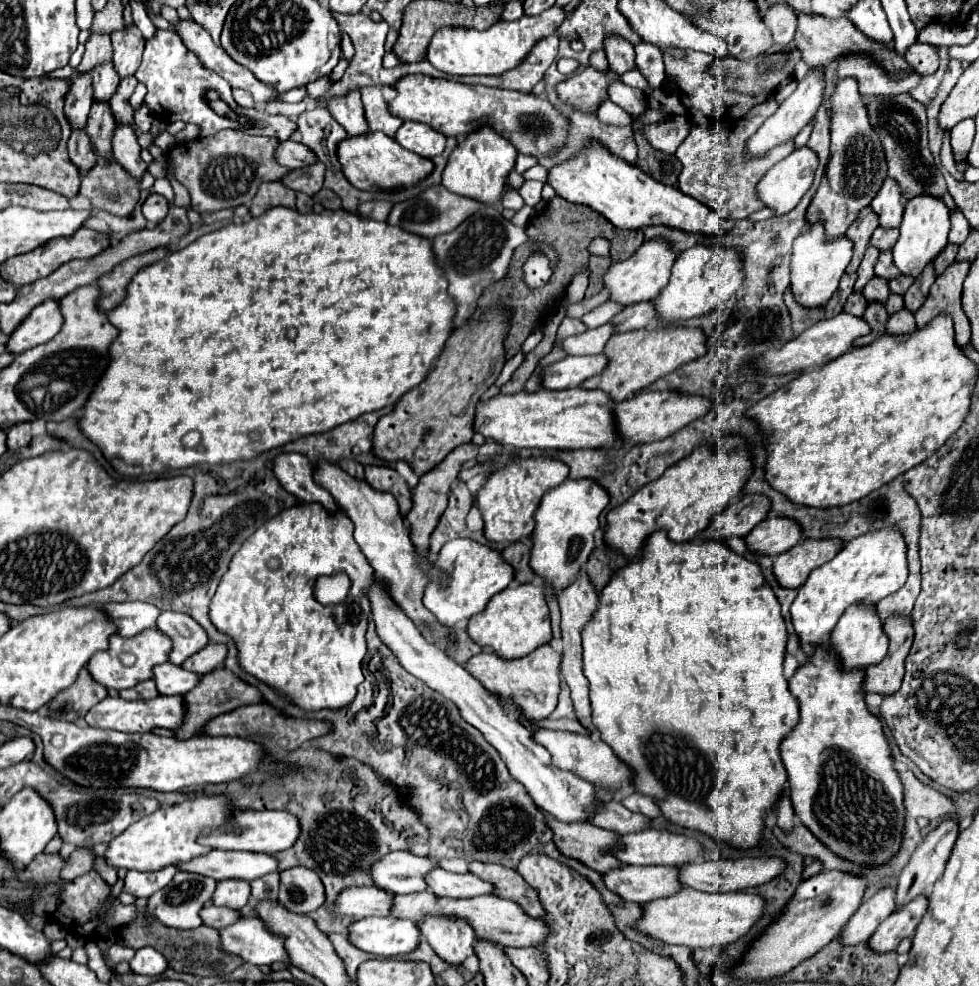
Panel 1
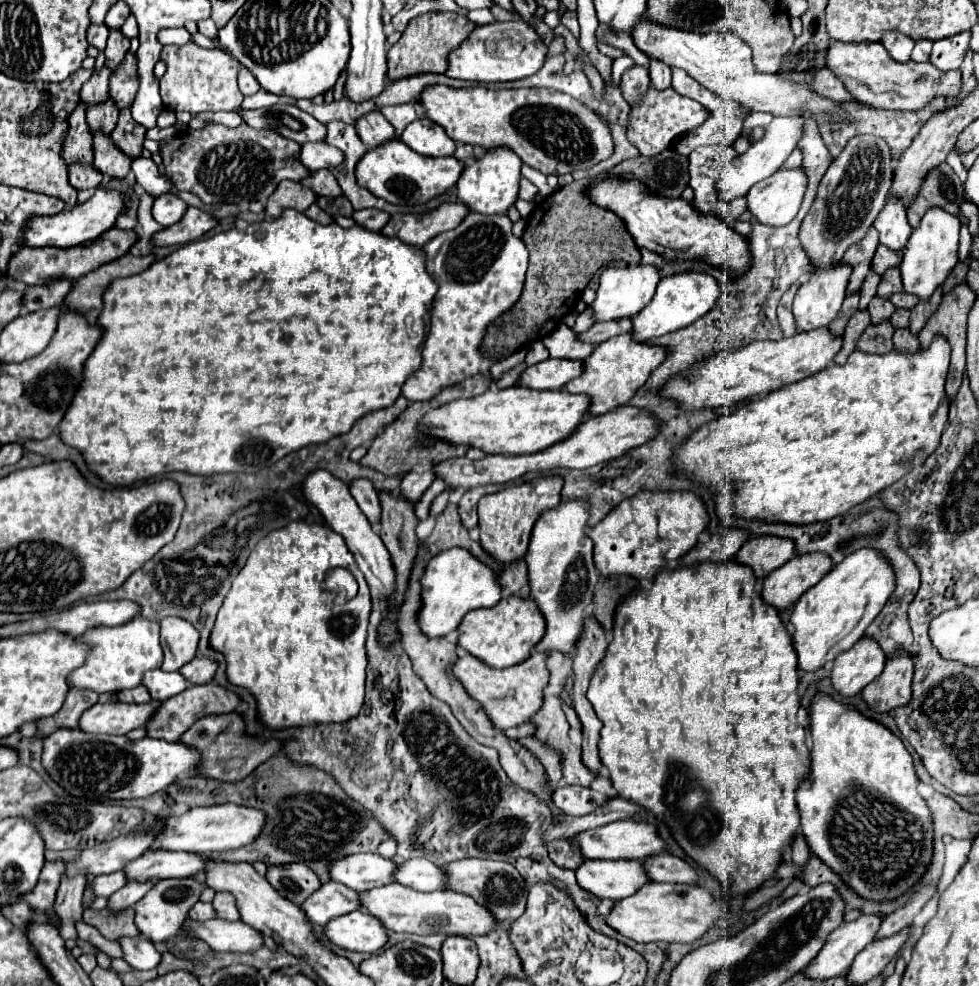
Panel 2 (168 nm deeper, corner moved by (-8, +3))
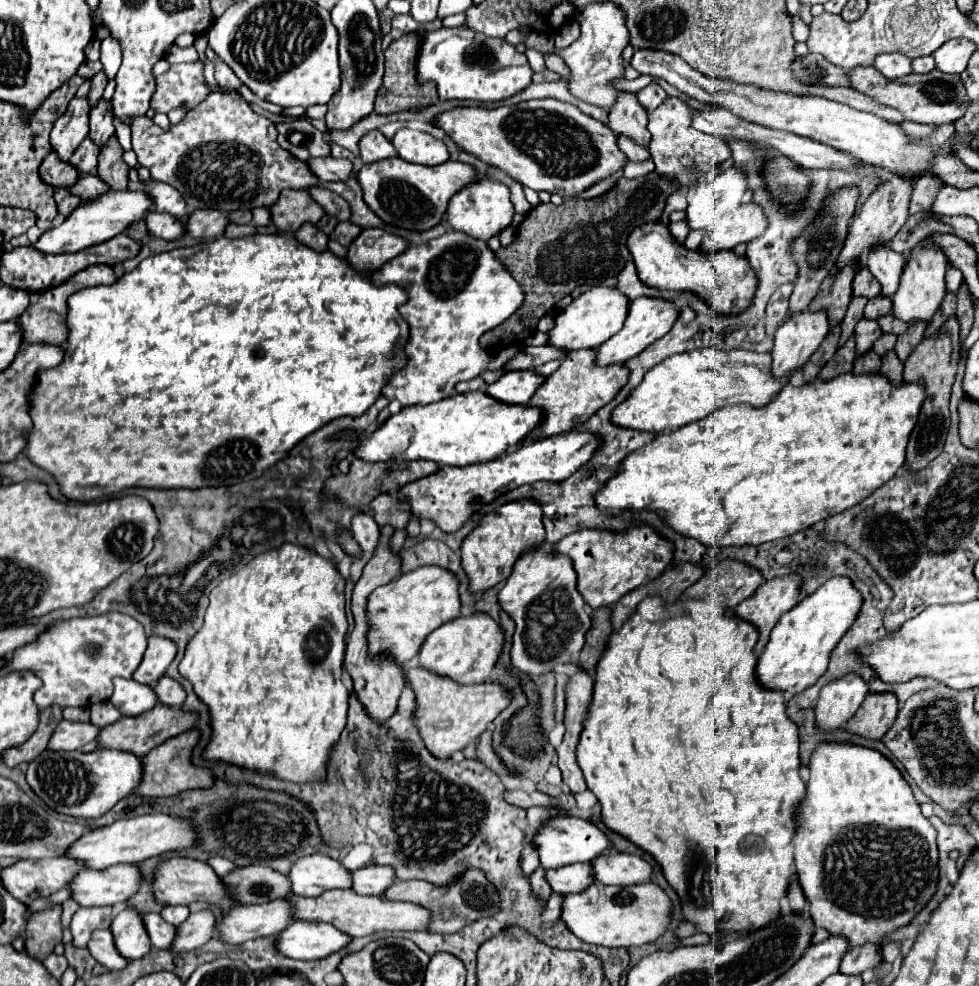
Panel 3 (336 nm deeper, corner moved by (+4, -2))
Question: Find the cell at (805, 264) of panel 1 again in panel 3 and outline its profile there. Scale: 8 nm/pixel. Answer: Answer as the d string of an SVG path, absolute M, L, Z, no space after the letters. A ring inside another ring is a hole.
M804 311L782 321L774 337L772 373L774 377L802 371L808 359L816 353L828 333L828 319L824 311Z

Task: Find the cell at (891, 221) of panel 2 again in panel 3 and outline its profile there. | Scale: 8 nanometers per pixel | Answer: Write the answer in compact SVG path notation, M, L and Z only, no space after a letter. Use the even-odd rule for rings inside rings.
M890 247L872 249L866 257L868 271L878 279L882 285L882 295L892 297L896 293L896 287L900 285L900 275L904 271L904 255L894 253Z

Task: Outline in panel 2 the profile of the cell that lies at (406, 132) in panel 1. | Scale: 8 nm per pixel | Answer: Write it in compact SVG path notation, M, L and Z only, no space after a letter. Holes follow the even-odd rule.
M428 118L414 120L402 132L400 140L424 156L452 156L456 150L456 142L444 132L444 128Z

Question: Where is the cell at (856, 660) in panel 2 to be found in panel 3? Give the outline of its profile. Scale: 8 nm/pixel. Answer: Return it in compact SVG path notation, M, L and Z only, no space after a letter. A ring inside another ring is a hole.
M844 675L828 683L818 697L814 707L816 727L822 733L832 733L846 725L852 715L856 715L868 693L868 685L858 675Z

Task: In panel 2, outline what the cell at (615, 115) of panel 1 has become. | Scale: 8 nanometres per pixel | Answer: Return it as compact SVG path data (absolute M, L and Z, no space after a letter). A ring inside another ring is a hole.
M620 56L620 58L614 60L614 64L612 64L612 84L614 84L614 86L620 88L620 76L622 76L624 68L630 68L632 64L634 64L634 62L632 62L628 56Z

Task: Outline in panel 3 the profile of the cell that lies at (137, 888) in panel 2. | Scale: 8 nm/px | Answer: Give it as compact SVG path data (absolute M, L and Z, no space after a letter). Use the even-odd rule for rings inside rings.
M80 907L70 923L72 931L72 945L82 949L86 947L94 929L108 929L112 921L110 907Z

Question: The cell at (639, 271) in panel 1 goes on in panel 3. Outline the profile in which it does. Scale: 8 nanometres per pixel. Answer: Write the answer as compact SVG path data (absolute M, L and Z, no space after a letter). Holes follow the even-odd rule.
M592 287L590 291L574 299L554 319L554 327L548 331L548 345L564 353L578 349L598 349L604 341L608 341L612 335L616 335L622 329L626 313L628 313L628 299L618 289Z

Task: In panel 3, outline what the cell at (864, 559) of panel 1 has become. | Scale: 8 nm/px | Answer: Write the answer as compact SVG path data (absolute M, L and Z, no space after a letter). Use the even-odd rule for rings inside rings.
M848 577L828 579L816 593L802 599L796 607L782 615L770 633L770 641L758 659L758 683L772 691L798 695L812 687L824 675L828 659L840 637L848 631L860 611L862 595L854 589Z

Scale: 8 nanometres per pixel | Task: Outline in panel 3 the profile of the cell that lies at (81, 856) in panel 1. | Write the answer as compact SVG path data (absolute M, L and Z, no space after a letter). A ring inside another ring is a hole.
M60 905L34 913L26 927L26 953L38 961L44 961L54 947L62 941Z

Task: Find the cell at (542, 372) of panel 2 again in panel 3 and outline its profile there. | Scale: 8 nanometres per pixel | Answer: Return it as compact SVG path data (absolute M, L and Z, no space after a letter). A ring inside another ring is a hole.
M508 371L496 383L490 383L486 393L494 399L500 399L502 403L526 405L540 383L544 383L544 377L534 371Z

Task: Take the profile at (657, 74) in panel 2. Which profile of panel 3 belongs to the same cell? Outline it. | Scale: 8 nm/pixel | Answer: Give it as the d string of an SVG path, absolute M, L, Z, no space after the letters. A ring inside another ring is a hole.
M652 83L652 85L644 87L642 91L638 91L636 97L638 97L640 105L650 113L650 111L654 111L660 103L664 103L664 99L666 99L666 91L664 91L658 83Z

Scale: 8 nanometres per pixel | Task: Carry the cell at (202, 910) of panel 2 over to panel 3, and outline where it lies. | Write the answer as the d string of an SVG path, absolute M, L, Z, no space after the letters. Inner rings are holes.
M176 905L176 907L164 907L162 909L162 919L174 927L178 927L180 923L184 923L188 919L188 907L186 905Z

